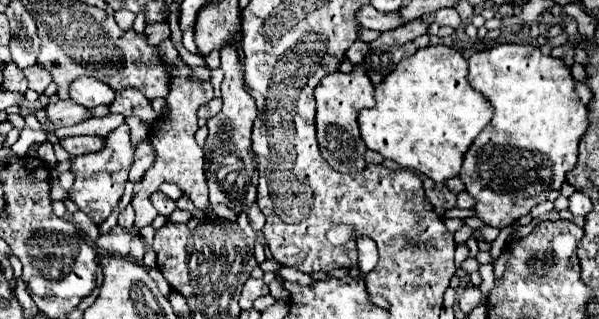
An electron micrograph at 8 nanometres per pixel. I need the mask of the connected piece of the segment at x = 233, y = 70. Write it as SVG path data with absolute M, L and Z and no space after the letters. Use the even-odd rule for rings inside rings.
M225 46L225 50L221 50L221 68L225 72L225 80L221 84L223 108L219 114L207 120L209 136L205 144L205 176L211 204L225 204L235 214L243 214L251 208L257 194L257 162L251 152L251 128L257 108L253 106L253 98L249 98L243 86L243 64L237 50L233 50L231 46ZM233 156L239 162L231 162Z

